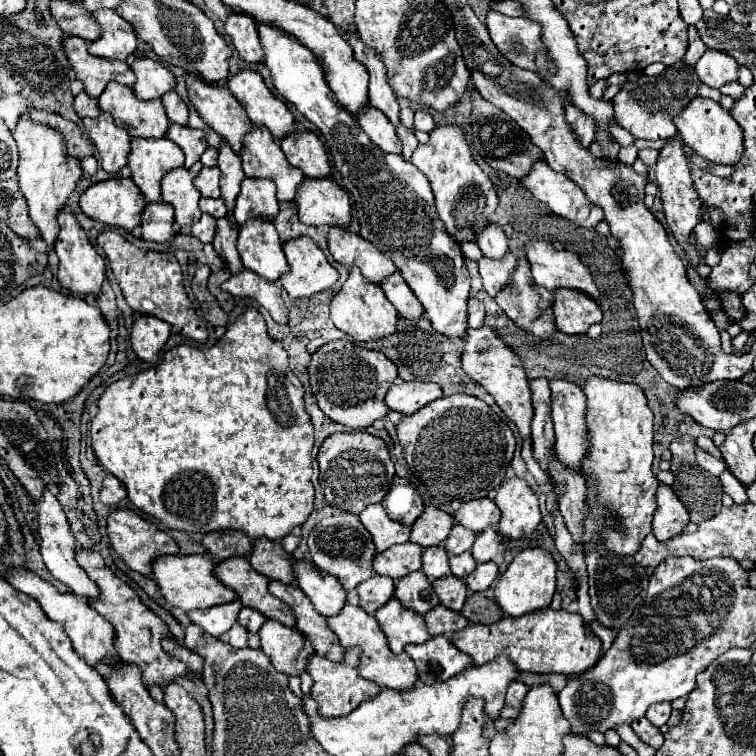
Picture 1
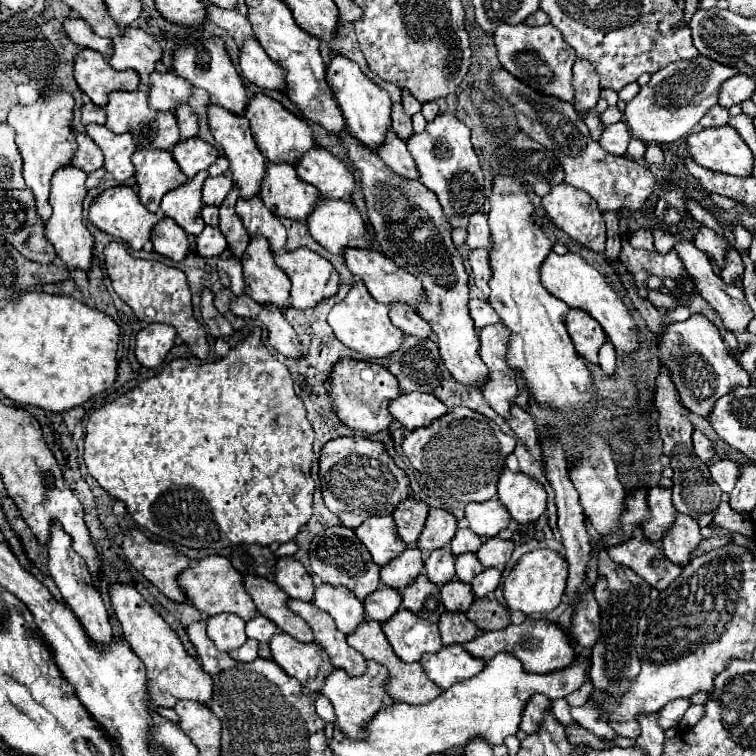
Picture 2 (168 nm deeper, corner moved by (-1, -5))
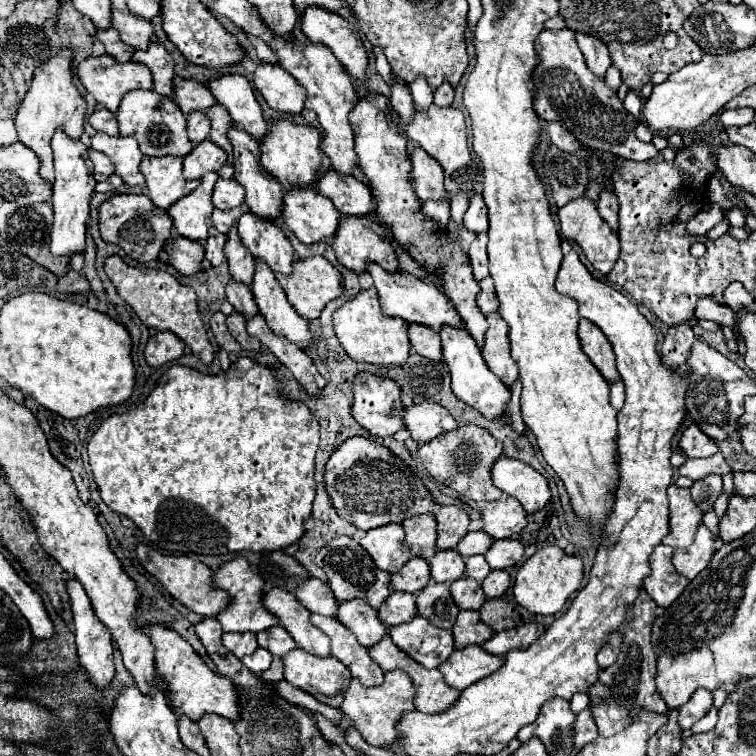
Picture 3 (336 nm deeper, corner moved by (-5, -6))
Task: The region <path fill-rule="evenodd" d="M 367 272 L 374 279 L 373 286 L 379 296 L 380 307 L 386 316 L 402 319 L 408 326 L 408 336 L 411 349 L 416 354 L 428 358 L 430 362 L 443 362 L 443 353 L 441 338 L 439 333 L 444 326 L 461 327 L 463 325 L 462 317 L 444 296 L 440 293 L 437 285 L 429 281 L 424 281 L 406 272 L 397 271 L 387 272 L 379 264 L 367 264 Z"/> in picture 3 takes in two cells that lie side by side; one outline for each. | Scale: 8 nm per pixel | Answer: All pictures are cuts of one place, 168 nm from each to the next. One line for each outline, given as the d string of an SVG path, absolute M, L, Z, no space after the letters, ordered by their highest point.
M375 263L367 264L367 272L374 279L373 286L377 290L384 315L402 319L406 323L427 326L437 333L440 333L444 326L456 328L463 325L462 317L458 315L454 304L440 293L434 283L415 278L415 276L400 270L394 273L387 272Z
M409 323L407 331L413 352L428 358L430 362L443 362L439 333L434 332L431 328L427 328L427 326L414 323Z

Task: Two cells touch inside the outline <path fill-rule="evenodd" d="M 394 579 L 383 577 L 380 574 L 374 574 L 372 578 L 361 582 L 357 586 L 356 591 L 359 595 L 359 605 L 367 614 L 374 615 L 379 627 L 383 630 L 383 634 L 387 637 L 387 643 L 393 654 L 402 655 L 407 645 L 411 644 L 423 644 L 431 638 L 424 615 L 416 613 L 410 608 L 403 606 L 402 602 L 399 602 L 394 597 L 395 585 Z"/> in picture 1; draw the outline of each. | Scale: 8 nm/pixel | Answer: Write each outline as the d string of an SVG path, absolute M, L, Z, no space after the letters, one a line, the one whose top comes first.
M374 574L372 578L361 582L356 591L359 595L359 605L367 614L375 615L381 606L394 598L394 579Z
M391 598L387 605L375 612L379 627L387 637L393 654L402 655L407 645L423 644L431 638L424 615L403 606L397 598Z

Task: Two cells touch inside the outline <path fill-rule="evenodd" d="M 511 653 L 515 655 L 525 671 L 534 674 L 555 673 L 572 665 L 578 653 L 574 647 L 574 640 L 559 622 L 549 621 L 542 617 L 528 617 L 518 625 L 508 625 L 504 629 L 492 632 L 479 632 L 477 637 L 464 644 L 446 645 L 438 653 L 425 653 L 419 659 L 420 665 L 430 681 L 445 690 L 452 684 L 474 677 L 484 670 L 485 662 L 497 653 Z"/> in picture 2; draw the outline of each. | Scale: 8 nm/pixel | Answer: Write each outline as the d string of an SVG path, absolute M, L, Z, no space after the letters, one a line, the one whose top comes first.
M528 617L518 625L508 625L504 629L492 632L479 632L477 637L463 644L464 649L478 659L488 662L497 653L511 653L515 655L525 671L534 674L555 673L572 665L578 653L574 647L574 640L559 622L549 621L542 617Z
M463 644L443 646L438 653L425 653L419 663L428 679L442 690L463 679L474 677L485 666L485 661L472 657Z

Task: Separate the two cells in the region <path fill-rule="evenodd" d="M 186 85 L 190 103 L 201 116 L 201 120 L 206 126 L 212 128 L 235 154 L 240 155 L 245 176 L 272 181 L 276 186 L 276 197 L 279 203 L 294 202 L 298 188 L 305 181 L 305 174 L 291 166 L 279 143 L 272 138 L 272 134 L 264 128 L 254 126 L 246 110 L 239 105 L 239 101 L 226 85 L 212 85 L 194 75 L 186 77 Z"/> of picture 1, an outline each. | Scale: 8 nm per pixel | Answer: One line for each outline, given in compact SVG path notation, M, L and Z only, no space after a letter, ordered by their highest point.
M194 75L186 77L186 85L190 103L201 116L201 120L205 122L206 126L212 128L222 138L222 142L228 144L235 154L241 155L244 138L253 130L254 124L247 116L243 106L239 105L237 98L231 94L226 85L212 85Z
M254 126L253 130L246 134L243 149L240 155L244 174L247 178L268 179L276 186L276 197L279 203L294 202L298 188L305 181L305 174L291 166L279 143L272 138L272 134L264 128Z

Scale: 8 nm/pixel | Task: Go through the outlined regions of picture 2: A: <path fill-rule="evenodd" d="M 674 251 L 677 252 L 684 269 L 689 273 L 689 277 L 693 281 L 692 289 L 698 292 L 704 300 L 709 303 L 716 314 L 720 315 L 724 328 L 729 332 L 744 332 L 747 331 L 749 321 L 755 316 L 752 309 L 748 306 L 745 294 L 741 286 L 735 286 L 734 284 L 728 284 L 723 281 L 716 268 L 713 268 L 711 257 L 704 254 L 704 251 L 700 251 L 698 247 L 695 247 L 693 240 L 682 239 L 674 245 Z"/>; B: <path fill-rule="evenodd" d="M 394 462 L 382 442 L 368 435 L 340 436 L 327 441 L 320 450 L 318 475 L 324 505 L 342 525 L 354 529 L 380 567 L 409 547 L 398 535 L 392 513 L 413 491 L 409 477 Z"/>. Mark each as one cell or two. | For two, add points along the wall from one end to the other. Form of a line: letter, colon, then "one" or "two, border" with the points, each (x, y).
A: one
B: two, border (391, 514), (368, 516), (354, 529)

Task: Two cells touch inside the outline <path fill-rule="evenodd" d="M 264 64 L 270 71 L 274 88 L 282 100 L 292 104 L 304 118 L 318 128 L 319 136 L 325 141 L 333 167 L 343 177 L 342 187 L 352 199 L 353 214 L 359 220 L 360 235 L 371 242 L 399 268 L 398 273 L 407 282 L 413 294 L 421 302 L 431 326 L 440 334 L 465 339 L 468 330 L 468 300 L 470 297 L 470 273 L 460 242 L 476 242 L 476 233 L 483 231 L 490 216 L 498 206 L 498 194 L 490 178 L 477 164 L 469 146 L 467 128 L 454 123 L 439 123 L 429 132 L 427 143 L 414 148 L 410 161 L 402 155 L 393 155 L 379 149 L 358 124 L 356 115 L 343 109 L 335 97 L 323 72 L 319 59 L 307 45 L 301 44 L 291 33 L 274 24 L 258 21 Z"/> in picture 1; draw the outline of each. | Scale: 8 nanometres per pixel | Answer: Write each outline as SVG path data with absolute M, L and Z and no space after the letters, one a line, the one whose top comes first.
M258 21L264 64L270 71L274 88L279 91L282 100L292 104L304 118L318 128L319 136L325 141L326 149L333 167L343 177L342 187L352 199L353 214L359 220L360 235L371 242L399 268L398 273L407 282L413 294L421 302L424 313L429 317L431 326L440 334L465 339L468 330L468 300L470 297L470 273L460 243L447 233L447 229L436 212L435 199L427 177L402 155L393 155L379 149L358 124L356 115L343 109L335 97L323 72L319 59L307 45L301 44L291 33L275 27L274 24Z
M439 123L429 132L428 142L414 148L410 159L430 182L437 215L457 243L476 242L476 233L486 228L498 206L497 191L472 155L469 139L467 128Z

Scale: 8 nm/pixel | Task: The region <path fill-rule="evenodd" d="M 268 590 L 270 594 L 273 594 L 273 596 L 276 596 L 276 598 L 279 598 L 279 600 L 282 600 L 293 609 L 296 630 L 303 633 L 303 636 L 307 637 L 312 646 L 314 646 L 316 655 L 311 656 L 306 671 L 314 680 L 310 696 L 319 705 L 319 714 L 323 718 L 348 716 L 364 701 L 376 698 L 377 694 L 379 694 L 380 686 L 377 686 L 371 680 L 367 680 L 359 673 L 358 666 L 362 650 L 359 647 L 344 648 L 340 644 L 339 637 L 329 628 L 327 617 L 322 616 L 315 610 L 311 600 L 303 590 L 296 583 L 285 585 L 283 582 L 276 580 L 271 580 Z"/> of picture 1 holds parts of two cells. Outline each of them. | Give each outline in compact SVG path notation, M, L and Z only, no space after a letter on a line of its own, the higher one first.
M271 580L268 590L293 609L296 630L309 639L316 655L332 662L343 661L346 648L340 644L339 637L329 628L327 617L315 610L309 597L296 583L285 585L283 582Z
M350 647L346 648L346 654L342 662L332 662L327 658L319 657L319 655L311 656L306 670L314 680L310 696L319 705L318 712L323 718L348 716L361 703L376 698L379 694L380 686L377 686L371 680L367 680L359 673L358 666L361 655L362 650L359 647Z

